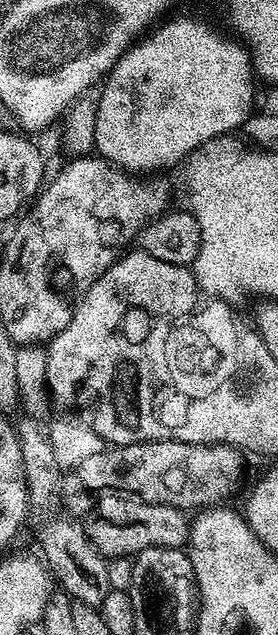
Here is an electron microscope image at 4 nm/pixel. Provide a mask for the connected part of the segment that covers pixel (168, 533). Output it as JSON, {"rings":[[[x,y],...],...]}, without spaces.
{"rings":[[[114,492],[100,494],[98,502],[85,515],[85,529],[89,540],[108,559],[131,558],[145,548],[164,546],[183,548],[191,536],[191,522],[182,510],[169,504],[149,504],[140,502],[134,496],[124,496]]]}

